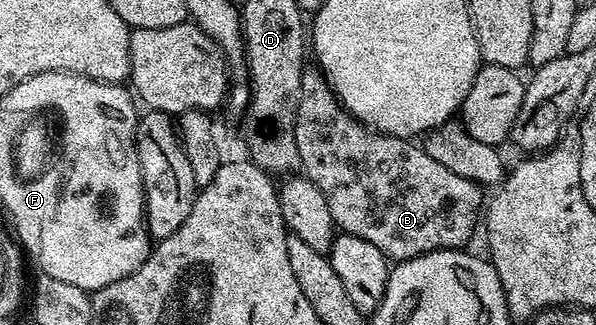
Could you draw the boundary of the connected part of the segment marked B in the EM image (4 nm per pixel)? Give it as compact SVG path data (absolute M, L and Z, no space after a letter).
M305 71L304 77L302 78L300 101L298 102L298 110L296 111L294 138L298 142L300 168L302 169L303 175L307 176L310 182L314 182L314 186L322 194L322 198L326 198L326 206L330 206L332 221L335 222L337 229L339 229L341 233L350 236L366 238L366 242L374 242L374 246L378 246L378 250L382 250L382 254L388 257L389 261L399 262L402 260L409 260L410 258L421 256L427 252L463 249L465 245L467 245L464 243L471 238L472 231L478 228L478 213L482 208L482 200L480 204L481 185L476 184L472 180L462 178L458 174L454 174L454 170L446 170L446 166L442 166L442 162L434 162L434 158L430 158L430 154L426 154L419 143L413 142L412 140L403 140L397 136L387 136L381 132L375 132L374 129L368 128L364 124L361 124L360 121L355 120L355 118L340 105L340 101L336 99L332 88L319 71Z

